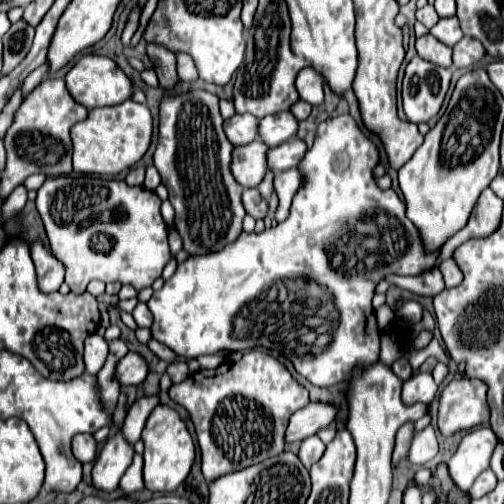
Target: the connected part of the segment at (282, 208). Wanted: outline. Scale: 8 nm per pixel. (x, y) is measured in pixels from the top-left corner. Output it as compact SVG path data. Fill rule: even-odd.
M290 168L288 172L278 172L274 174L274 188L278 192L278 210L276 210L276 220L282 222L290 214L290 206L294 200L294 194L302 186L302 172L298 168Z

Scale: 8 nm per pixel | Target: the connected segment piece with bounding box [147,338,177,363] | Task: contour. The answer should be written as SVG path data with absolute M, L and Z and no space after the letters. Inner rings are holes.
M151 338L147 345L149 349L162 360L172 363L177 358L177 355L171 349L154 338Z

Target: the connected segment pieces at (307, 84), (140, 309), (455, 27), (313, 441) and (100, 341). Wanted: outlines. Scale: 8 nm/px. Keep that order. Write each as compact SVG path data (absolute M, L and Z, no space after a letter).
M302 68L296 78L296 90L300 94L300 100L316 106L324 100L324 80L314 72L312 68Z
M138 302L138 306L134 308L132 316L134 316L134 320L136 320L136 324L140 328L150 328L152 322L154 322L154 316L150 314L150 308L144 302Z
M442 18L438 22L438 26L434 26L430 30L430 34L434 38L438 38L442 44L446 46L456 46L460 40L462 40L462 30L460 30L460 22L458 18Z
M310 436L310 438L306 438L306 440L302 442L298 456L300 456L302 464L304 464L306 468L310 468L314 462L318 462L318 460L322 458L324 448L326 448L326 446L322 444L322 440L320 440L318 436Z
M90 334L84 342L84 366L88 374L98 374L98 370L104 366L108 354L108 344L102 336Z

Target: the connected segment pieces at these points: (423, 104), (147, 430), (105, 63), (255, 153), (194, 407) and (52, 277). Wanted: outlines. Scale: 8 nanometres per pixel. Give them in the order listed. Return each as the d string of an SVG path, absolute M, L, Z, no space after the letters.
M420 56L412 58L402 82L402 102L410 122L428 122L440 112L450 86L450 76L452 70L434 66Z
M156 406L146 420L148 424L142 430L144 442L144 484L152 492L172 492L176 490L194 464L194 440L180 418L180 414L170 406Z
M84 56L68 74L66 74L66 86L76 102L86 106L88 110L100 108L100 106L116 106L124 100L132 98L132 82L130 78L118 68L118 64L106 56Z
M254 140L246 146L236 146L232 154L232 174L236 182L244 188L258 188L264 176L270 172L266 168L268 146L262 140Z
M260 350L246 352L238 362L224 362L216 370L198 370L190 374L184 382L170 388L170 398L190 412L202 450L202 472L206 482L214 482L214 478L220 478L222 474L244 470L246 466L254 466L270 456L278 456L280 452L284 452L286 422L290 422L290 416L296 410L304 408L310 402L308 390L292 378L284 364Z
M32 242L30 250L32 250L34 266L36 266L38 288L44 294L56 292L64 282L64 266L42 246L42 242Z

